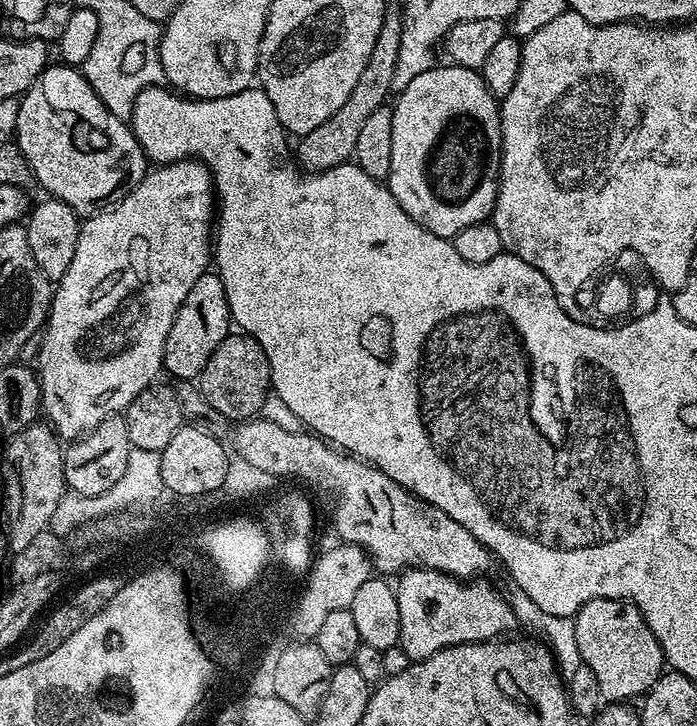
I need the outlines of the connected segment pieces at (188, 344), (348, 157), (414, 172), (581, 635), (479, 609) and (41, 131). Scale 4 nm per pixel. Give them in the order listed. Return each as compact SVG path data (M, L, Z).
M205 271L204 276L198 278L198 282L194 282L190 294L186 294L186 302L182 302L172 320L170 334L164 347L163 371L177 376L180 382L195 381L213 350L230 335L231 320L232 311L226 298L224 281L215 271Z
M392 14L385 15L384 25L378 34L378 42L374 42L374 50L370 50L370 58L366 70L362 70L362 78L358 78L358 86L354 86L352 96L322 126L310 130L310 134L299 137L294 148L294 156L305 169L323 170L339 164L347 164L355 157L358 138L362 134L362 126L366 126L366 118L374 114L385 103L384 100L392 88L393 68L397 62L400 30L402 24Z
M451 62L445 65L445 68L433 66L399 89L397 96L400 97L392 108L392 173L388 175L386 187L394 194L398 206L402 206L402 210L406 210L406 214L410 214L414 222L418 222L435 236L451 238L466 230L466 226L485 223L492 215L492 207L496 205L496 192L500 189L500 105L497 97L490 94L484 77L477 69L463 68Z
M594 598L582 605L575 614L575 637L578 642L578 654L583 663L590 670L594 670L594 678L598 678L598 690L601 697L608 702L632 702L643 697L654 686L654 682L665 671L666 661L664 651L654 638L650 626L642 618L636 604L626 599L615 600L614 598Z
M413 566L406 568L403 572L399 573L397 580L400 581L395 581L394 587L396 589L396 597L398 598L398 622L400 623L400 642L398 647L408 655L409 661L415 662L417 660L425 660L426 658L430 658L438 650L450 648L453 644L478 644L481 642L492 642L497 638L508 634L503 634L503 632L508 632L511 628L515 629L517 627L514 614L511 612L511 608L505 600L505 597L501 595L499 591L496 593L495 590L484 581L484 578L457 578L455 576L448 576L444 572L435 572L432 568L418 568Z
M57 62L56 65L54 64L55 63L48 66L37 80L29 86L28 91L19 97L20 109L18 110L14 142L22 150L26 162L30 166L33 181L35 181L37 185L41 184L41 186L48 191L45 193L47 193L51 199L66 202L66 206L70 206L76 212L77 216L87 218L113 207L127 192L130 192L134 186L138 186L138 182L142 182L142 178L147 176L150 171L150 161L148 157L144 155L144 151L138 142L135 131L133 131L125 121L117 118L115 114L100 101L98 94L90 86L88 79L84 77L83 71L81 71L79 67L69 66L63 62Z

